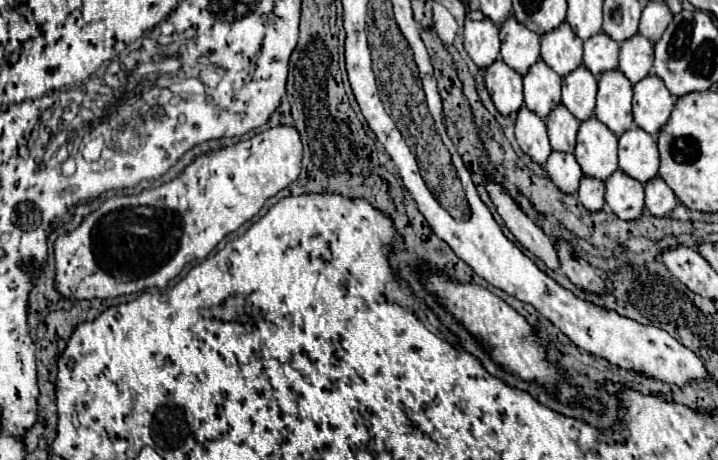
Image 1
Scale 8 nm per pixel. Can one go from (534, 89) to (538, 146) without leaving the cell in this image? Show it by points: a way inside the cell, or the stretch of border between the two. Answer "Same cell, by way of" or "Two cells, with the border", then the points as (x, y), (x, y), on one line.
Two cells, with the border (524, 106), (527, 107), (529, 111), (533, 111), (533, 113), (536, 113), (539, 117), (545, 119)

